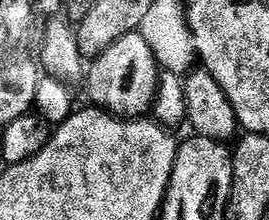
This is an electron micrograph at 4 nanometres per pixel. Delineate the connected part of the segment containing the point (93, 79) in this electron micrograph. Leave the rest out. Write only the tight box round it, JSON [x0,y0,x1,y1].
[84,32,160,119]

